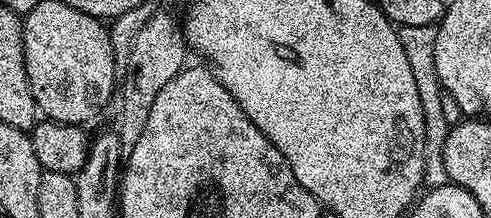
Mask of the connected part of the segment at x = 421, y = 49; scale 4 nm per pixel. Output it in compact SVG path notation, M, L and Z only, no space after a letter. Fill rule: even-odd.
M401 27L398 30L400 45L408 56L408 65L412 68L412 76L416 80L416 92L420 92L420 108L424 108L424 172L422 186L426 190L435 190L441 186L451 185L448 168L444 168L444 140L448 140L448 132L452 125L446 119L446 106L442 81L436 72L436 29L428 27Z

